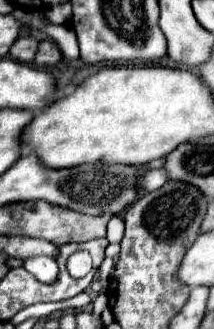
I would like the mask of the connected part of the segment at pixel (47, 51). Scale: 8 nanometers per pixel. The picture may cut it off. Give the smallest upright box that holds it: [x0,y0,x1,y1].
[35,40,61,66]

